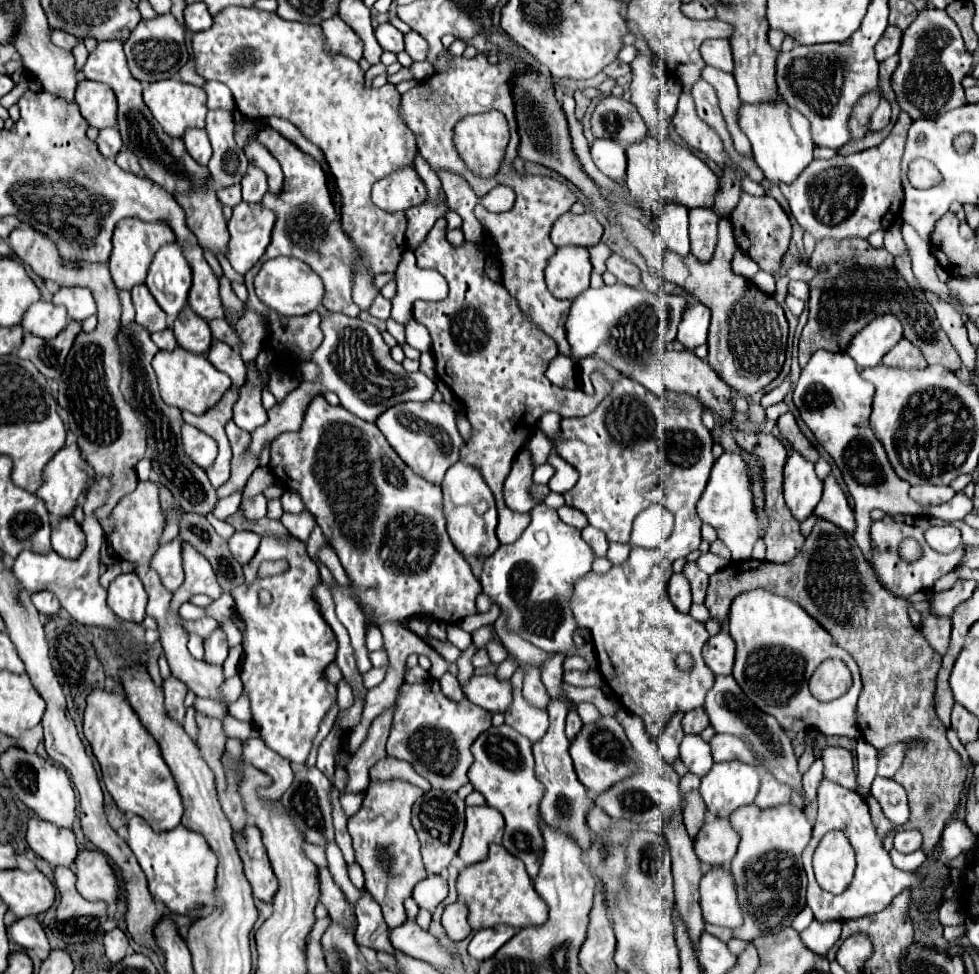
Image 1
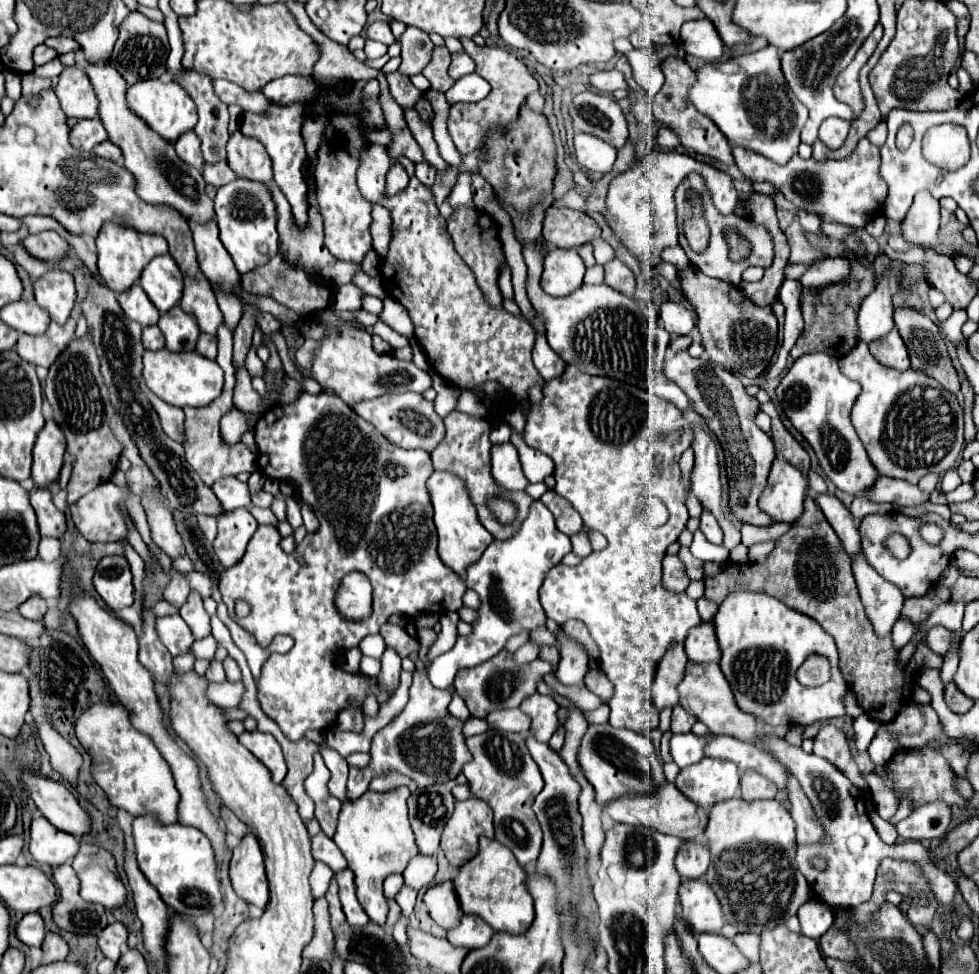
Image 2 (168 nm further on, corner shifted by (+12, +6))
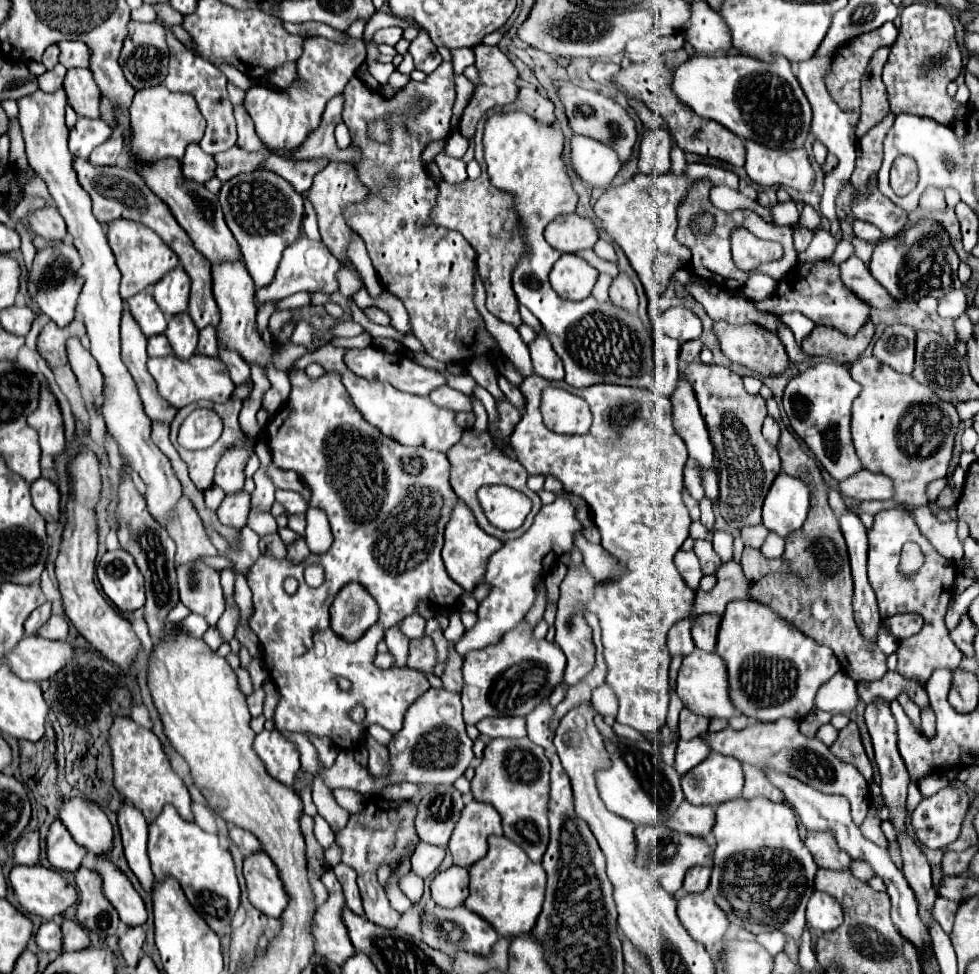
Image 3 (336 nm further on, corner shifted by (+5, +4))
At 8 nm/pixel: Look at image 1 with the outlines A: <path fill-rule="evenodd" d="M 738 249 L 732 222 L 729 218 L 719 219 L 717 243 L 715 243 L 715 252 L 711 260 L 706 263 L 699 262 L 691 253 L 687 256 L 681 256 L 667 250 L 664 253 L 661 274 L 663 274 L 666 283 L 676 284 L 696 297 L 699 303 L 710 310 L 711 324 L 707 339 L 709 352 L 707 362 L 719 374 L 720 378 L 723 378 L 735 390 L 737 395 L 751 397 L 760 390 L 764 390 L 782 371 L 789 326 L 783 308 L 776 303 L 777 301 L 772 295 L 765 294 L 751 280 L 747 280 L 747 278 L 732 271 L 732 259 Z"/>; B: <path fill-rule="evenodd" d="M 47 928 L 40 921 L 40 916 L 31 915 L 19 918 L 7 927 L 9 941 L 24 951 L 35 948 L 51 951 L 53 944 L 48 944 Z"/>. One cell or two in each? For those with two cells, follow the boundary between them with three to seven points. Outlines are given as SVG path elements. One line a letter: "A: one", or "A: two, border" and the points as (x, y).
A: one
B: one

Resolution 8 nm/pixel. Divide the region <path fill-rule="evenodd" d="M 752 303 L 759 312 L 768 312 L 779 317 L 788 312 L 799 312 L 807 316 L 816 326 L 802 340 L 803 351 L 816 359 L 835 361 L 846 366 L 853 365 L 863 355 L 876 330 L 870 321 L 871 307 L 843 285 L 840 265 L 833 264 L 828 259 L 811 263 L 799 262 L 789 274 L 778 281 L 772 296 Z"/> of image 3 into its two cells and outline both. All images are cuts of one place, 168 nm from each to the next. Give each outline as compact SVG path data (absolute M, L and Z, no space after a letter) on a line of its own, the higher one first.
M828 259L811 263L799 262L789 274L778 281L772 296L752 303L759 312L768 312L779 317L788 312L799 312L816 325L834 328L849 337L856 336L865 323L871 320L871 307L843 285L840 265L833 264Z
M868 321L856 336L849 337L834 328L816 325L811 334L802 340L802 349L816 359L850 366L863 355L875 330L874 324Z

